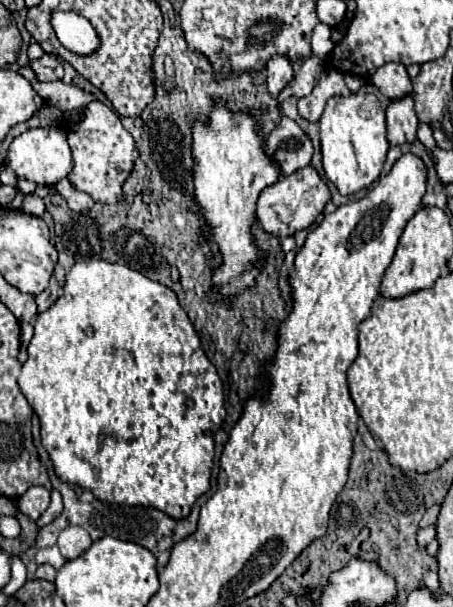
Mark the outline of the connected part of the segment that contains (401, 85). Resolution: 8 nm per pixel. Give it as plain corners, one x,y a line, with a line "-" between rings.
387,63
371,75
371,83
391,101
405,97
411,91
411,79
401,63

